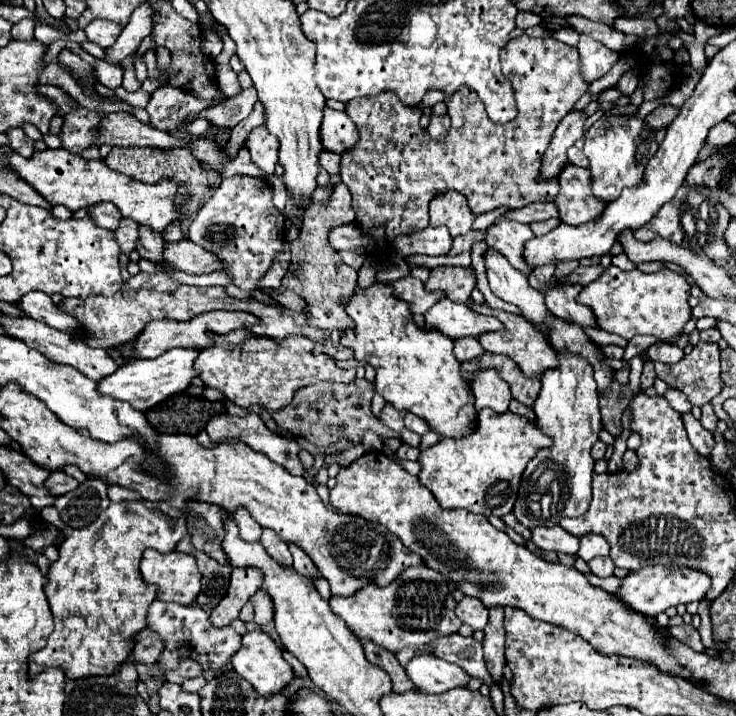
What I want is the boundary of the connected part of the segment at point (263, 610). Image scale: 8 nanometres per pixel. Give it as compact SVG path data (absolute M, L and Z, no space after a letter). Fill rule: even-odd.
M258 590L252 598L250 598L250 602L254 604L254 622L256 624L260 624L260 626L264 626L264 624L268 624L268 622L272 622L272 598L264 592L264 590Z

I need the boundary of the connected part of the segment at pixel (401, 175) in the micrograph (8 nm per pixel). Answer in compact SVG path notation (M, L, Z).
M520 36L510 40L502 48L500 58L504 76L512 82L518 102L518 116L504 126L494 124L488 118L482 100L474 96L474 92L468 88L458 88L448 102L452 126L444 140L430 138L418 122L423 114L422 110L418 106L408 108L406 104L400 104L394 92L382 92L364 100L350 100L346 104L346 114L358 128L358 144L342 154L340 174L342 182L352 194L356 222L362 228L386 226L388 240L394 240L400 234L410 234L414 230L424 230L428 226L430 200L438 194L448 192L452 188L450 184L458 184L458 192L468 198L468 206L476 216L490 212L498 206L508 206L516 210L532 202L552 202L558 196L558 176L552 180L542 180L540 164L558 122L574 108L580 96L588 92L588 82L580 76L580 56L576 48L556 42L552 38Z

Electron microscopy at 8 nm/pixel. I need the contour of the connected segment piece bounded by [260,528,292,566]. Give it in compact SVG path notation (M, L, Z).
M264 528L262 530L262 536L260 536L260 544L266 548L266 552L270 556L274 556L280 564L284 566L292 566L292 556L290 556L290 550L288 550L288 544L284 540L280 540L280 536L276 536L276 532L272 532L270 528Z

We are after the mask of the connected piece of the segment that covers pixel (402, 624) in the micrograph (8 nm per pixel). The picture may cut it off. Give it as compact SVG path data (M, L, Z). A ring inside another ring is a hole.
M424 564L406 568L392 584L384 588L368 584L368 588L360 588L360 592L354 592L352 596L330 598L330 608L356 636L368 638L390 652L398 652L406 646L426 650L426 646L438 636L458 632L462 620L454 614L454 606L456 602L450 594L446 578Z

